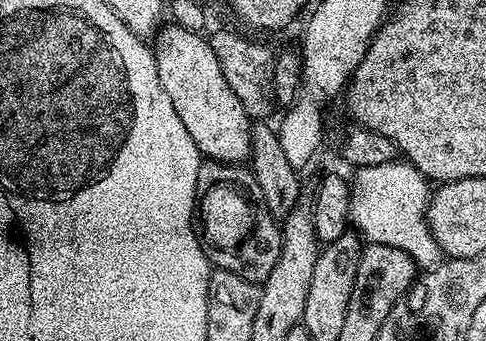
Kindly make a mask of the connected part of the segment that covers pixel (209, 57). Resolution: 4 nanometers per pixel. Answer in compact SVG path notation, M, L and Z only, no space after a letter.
M175 21L161 26L154 36L154 54L158 65L158 81L162 81L162 89L166 89L166 97L174 104L174 109L186 125L186 133L194 137L194 145L201 156L214 159L218 163L235 163L249 158L251 153L251 135L254 126L246 109L242 109L242 101L230 85L226 85L226 77L222 77L222 65L218 65L218 57L214 57L211 42L201 32L191 31Z

